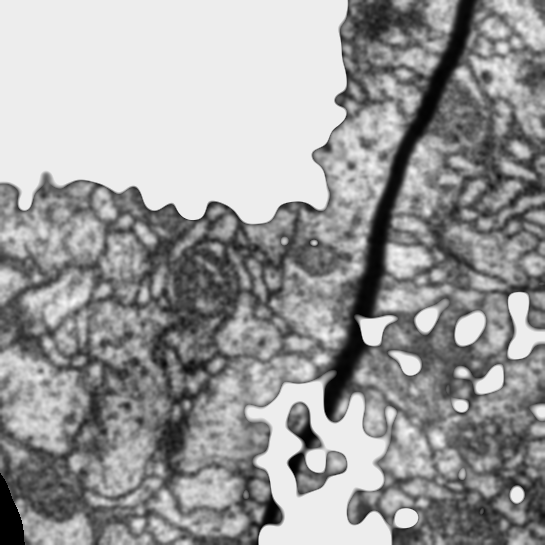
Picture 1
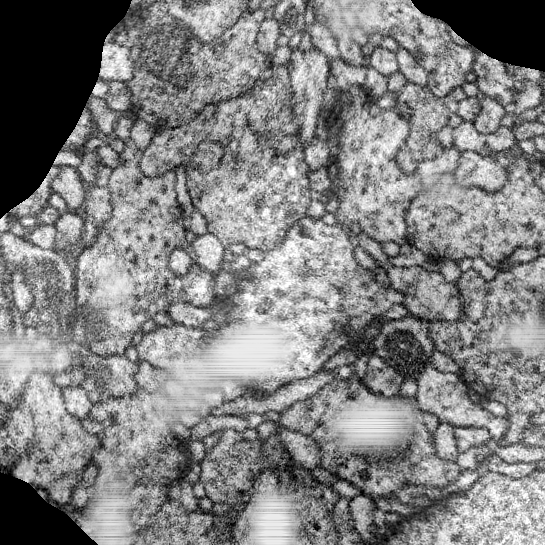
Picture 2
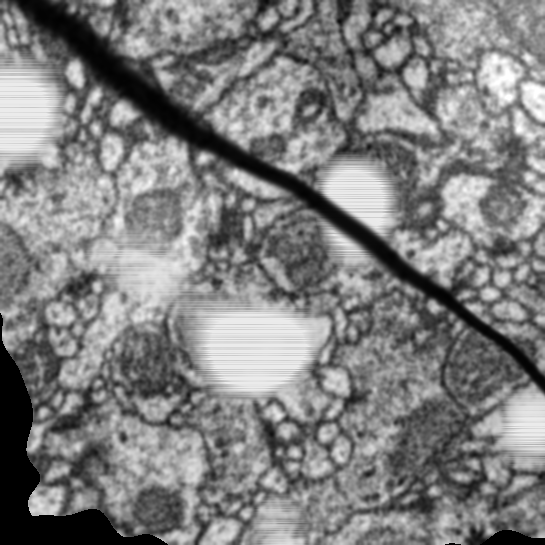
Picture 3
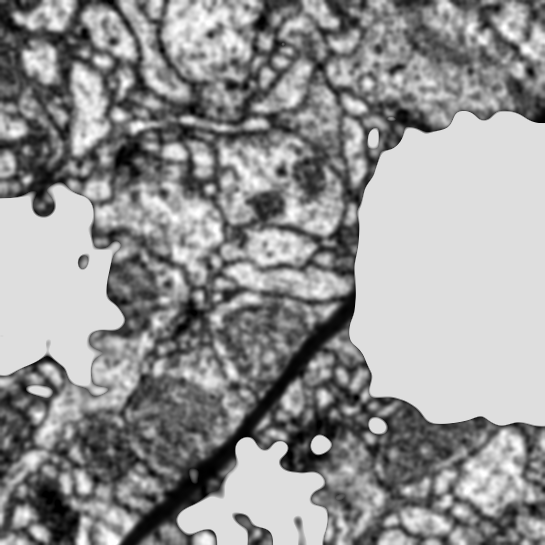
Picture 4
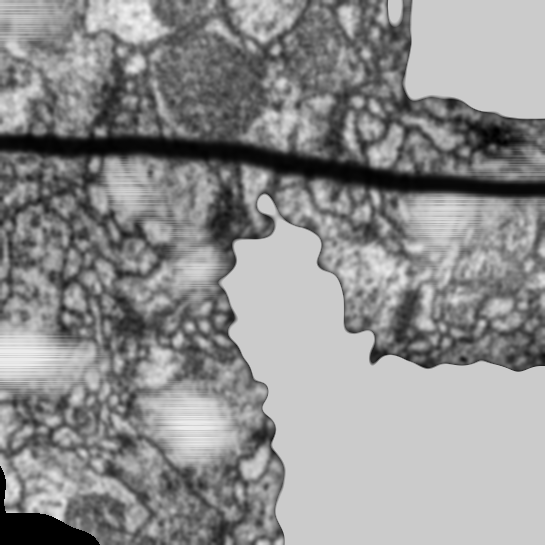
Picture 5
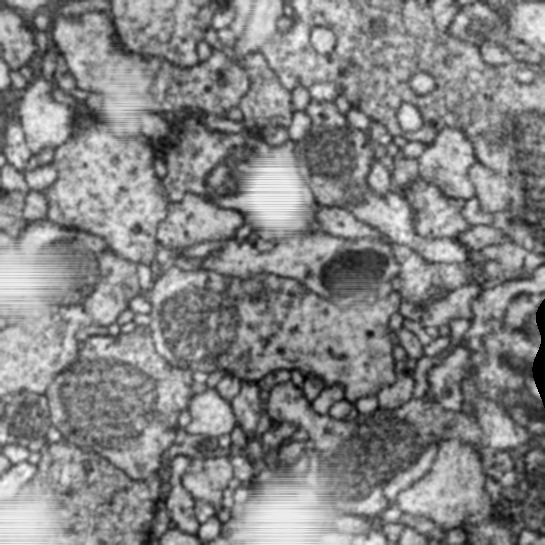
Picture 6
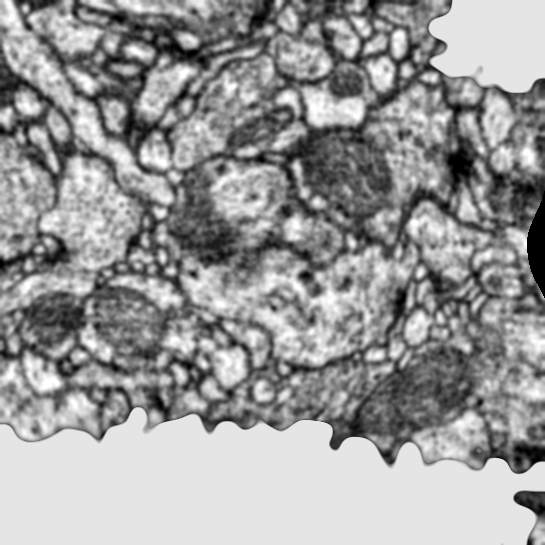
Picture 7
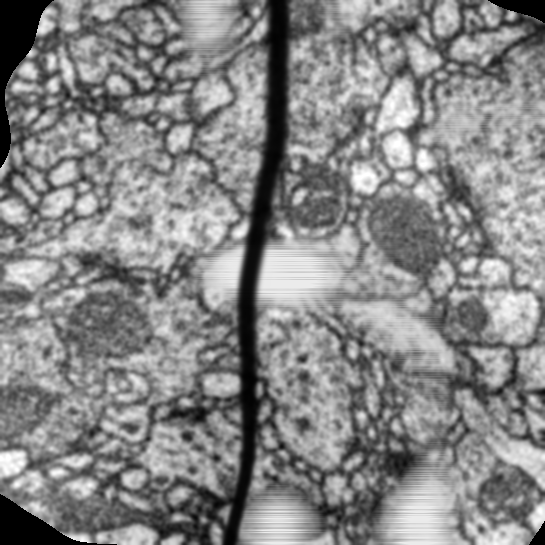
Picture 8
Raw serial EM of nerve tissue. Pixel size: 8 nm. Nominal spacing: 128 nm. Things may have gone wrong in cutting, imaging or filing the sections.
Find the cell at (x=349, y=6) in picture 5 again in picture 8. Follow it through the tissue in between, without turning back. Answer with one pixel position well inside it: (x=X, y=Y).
(x=446, y=19)

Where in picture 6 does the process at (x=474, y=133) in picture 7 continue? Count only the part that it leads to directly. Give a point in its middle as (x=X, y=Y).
(x=470, y=213)

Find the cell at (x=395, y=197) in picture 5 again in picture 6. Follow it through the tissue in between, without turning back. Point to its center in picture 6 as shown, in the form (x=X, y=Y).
(x=333, y=161)

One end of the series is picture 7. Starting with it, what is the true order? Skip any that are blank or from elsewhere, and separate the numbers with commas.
7, 3, 4, 6, 1, 8, 2, 5

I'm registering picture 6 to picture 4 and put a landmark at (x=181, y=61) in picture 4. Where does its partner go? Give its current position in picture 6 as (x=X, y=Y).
(x=137, y=42)

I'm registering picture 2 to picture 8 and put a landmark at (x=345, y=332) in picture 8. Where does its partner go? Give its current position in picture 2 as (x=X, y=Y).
(x=272, y=392)

